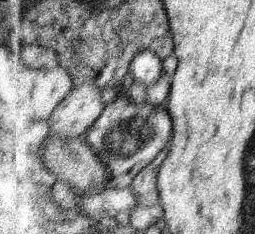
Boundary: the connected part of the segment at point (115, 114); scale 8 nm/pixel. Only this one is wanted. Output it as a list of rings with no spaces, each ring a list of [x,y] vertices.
[[[129,91],[118,92],[116,100],[106,105],[103,115],[91,126],[85,137],[92,150],[107,164],[112,175],[110,189],[131,190],[140,173],[167,149],[173,141],[175,121],[167,107],[153,105],[151,101],[138,104]]]

